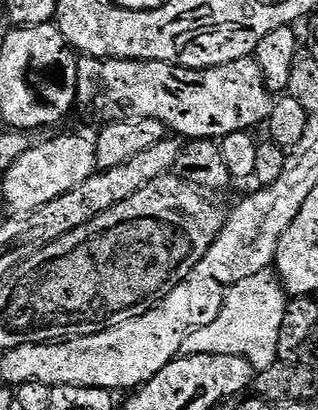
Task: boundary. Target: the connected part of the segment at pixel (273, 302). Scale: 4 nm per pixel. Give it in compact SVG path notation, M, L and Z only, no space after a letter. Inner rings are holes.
M268 270L258 272L228 291L222 304L222 312L218 312L218 320L206 324L206 328L198 328L188 334L180 353L242 356L251 364L253 371L270 368L280 358L278 331L282 329L285 305L286 291L281 286L279 277Z

